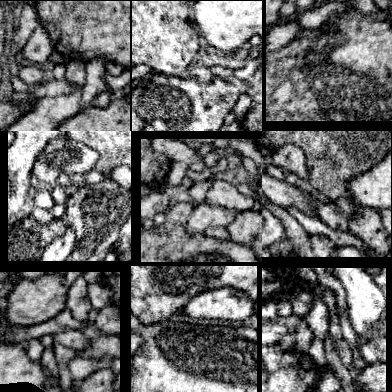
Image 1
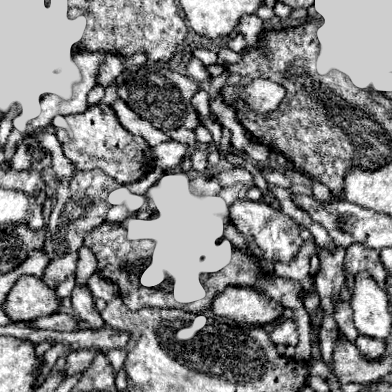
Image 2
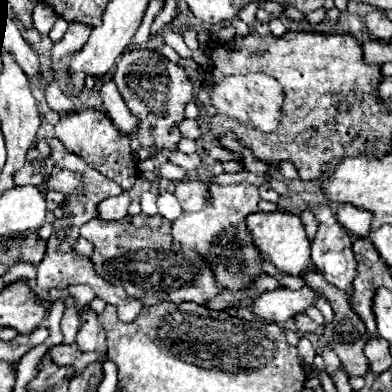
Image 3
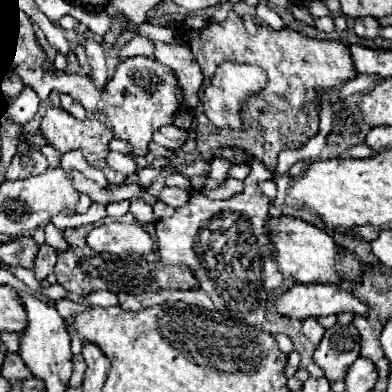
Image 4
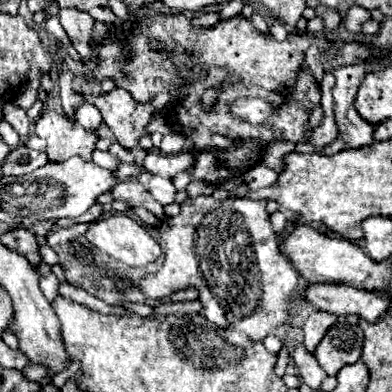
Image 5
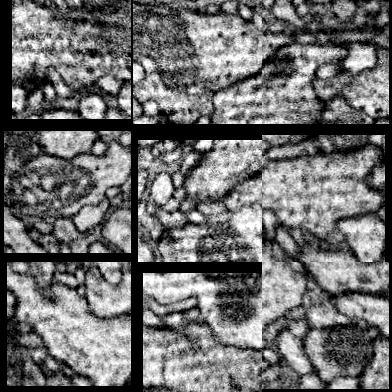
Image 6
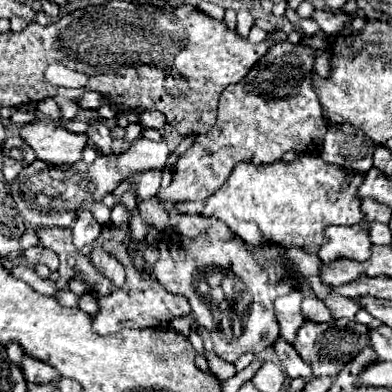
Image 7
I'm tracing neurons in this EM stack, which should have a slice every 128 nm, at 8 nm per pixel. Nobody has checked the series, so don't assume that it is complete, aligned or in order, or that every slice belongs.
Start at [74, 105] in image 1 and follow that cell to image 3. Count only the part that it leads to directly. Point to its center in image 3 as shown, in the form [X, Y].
[125, 12]

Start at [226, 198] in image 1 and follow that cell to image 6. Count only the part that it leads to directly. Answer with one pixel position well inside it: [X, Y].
[162, 189]

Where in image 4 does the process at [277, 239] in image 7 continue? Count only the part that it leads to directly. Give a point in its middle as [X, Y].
[365, 196]

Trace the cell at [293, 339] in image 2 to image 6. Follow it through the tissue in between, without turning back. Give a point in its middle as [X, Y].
[321, 317]

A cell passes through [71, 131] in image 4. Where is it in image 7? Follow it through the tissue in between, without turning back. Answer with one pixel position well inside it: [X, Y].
[53, 144]

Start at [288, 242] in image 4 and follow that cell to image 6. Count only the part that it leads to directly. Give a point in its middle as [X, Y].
[335, 266]

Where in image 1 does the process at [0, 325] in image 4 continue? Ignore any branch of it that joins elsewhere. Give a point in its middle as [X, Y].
[33, 302]

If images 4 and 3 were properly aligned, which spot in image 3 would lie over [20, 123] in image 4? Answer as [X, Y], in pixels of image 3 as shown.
[26, 128]

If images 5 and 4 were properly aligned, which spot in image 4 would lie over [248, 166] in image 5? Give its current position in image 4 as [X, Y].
[252, 172]

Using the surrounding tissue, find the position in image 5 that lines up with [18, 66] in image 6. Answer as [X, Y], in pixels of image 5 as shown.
[12, 79]

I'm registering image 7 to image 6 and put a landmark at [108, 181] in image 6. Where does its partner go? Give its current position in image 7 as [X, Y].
[108, 186]

